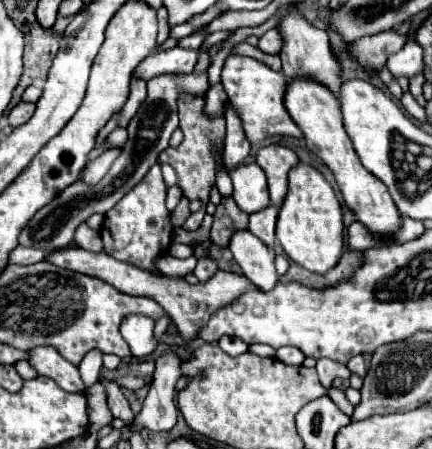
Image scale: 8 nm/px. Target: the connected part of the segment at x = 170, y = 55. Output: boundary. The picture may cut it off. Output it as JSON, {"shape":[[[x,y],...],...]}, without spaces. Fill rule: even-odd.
{"shape":[[[179,47],[163,53],[153,51],[143,63],[137,65],[137,69],[133,71],[133,79],[149,81],[165,73],[191,73],[195,63],[197,63],[197,51],[179,49]]]}

